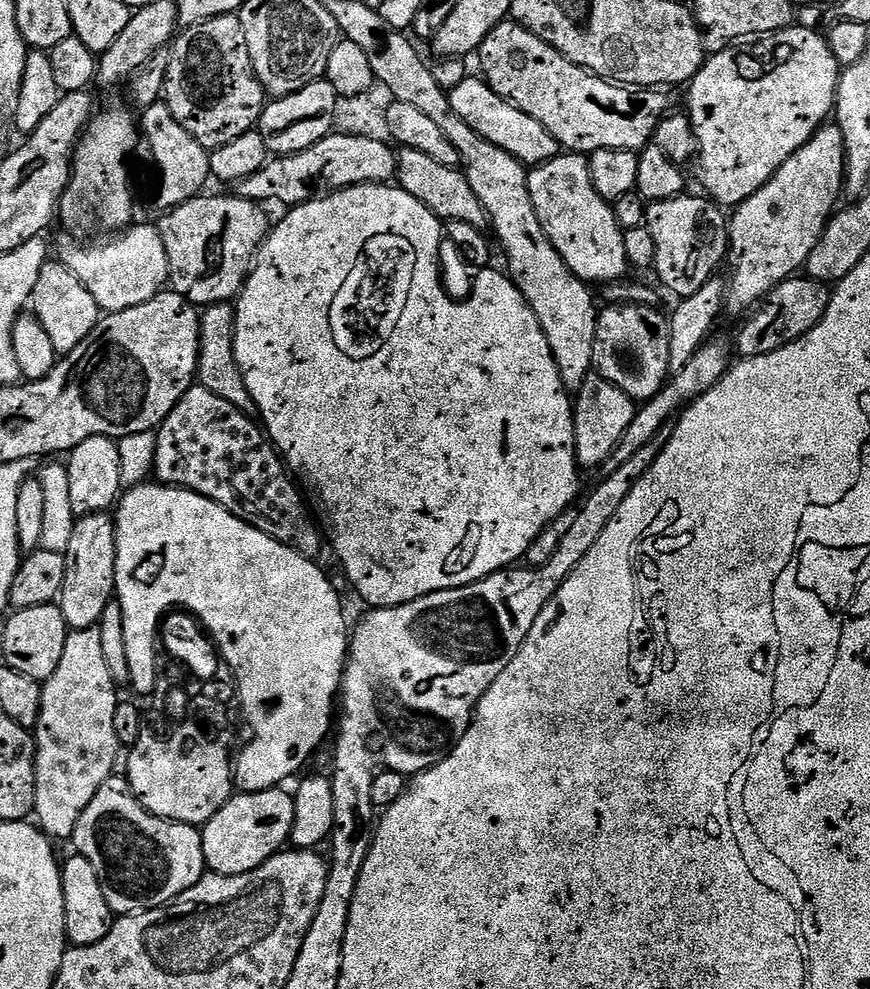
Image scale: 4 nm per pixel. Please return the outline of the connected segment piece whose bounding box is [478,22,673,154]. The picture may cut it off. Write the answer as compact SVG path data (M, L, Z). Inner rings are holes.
M515 22L499 24L482 42L478 53L483 79L502 98L511 100L530 118L542 122L560 143L561 149L577 154L591 154L607 148L643 150L656 135L656 127L673 111L672 100L664 90L649 90L611 80L603 80L585 68L570 62L558 50L551 48L533 32L527 32Z

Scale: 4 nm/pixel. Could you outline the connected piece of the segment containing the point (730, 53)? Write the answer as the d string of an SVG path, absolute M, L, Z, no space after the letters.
M789 26L782 29L781 32L771 32L768 36L741 43L739 46L724 48L721 52L709 55L698 70L696 77L686 88L686 91L688 91L686 115L692 121L692 129L696 134L698 161L700 160L700 184L705 188L701 189L721 206L729 206L728 204L739 206L743 200L749 200L755 192L762 190L762 186L766 186L766 182L770 182L770 178L774 178L774 174L783 166L786 158L790 158L795 152L802 150L802 146L806 146L806 142L810 142L810 138L815 134L817 128L829 119L827 116L833 115L841 73L842 65L832 53L832 48L827 39L817 29L801 26Z

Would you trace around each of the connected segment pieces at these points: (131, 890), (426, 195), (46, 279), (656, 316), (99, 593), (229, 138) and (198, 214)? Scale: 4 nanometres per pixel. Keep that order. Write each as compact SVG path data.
M120 774L102 782L94 802L78 818L75 844L75 851L90 858L94 870L98 870L106 902L117 917L163 908L206 874L201 829L147 812Z
M400 148L398 152L398 184L418 202L422 202L441 221L457 220L466 222L469 229L489 227L488 212L478 200L478 194L470 186L467 175L459 167L444 166L430 154L422 154L422 150Z
M49 262L42 266L38 286L34 286L32 291L30 308L38 322L42 322L57 354L70 353L74 346L85 343L102 315L98 302L94 302L94 294L90 294L90 290L86 290L86 286L82 286L82 282L78 282L78 278L62 262Z
M612 304L596 318L595 371L637 402L647 402L659 396L673 371L670 320L660 310L647 304Z
M108 512L81 516L64 556L68 569L58 597L69 629L94 628L99 625L108 604L116 595L116 521Z
M239 15L210 18L201 24L185 27L175 37L170 48L162 100L167 104L170 114L174 114L174 118L178 118L178 122L186 126L194 138L198 138L201 146L209 150L226 146L234 142L234 138L242 138L242 134L253 131L259 125L266 93L250 62L250 50L246 46L246 34L242 31Z
M201 194L182 206L167 213L164 221L158 224L160 237L166 246L168 255L168 279L171 291L182 294L192 304L207 306L209 304L227 304L239 297L240 291L252 273L256 255L264 244L270 231L270 220L255 200L244 200L238 194L232 196L208 196Z

